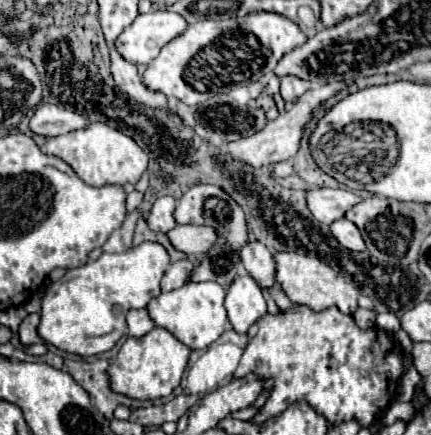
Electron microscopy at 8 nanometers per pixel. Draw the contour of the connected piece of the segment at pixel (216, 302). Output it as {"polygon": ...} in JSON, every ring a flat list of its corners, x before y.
{"polygon":[[186,282,182,288,160,294,148,304,148,314,156,322,156,326,172,332,180,342,184,342,188,348,208,348,212,342,216,342,228,324,226,308,224,308,224,296,226,290,220,284,214,282]]}

